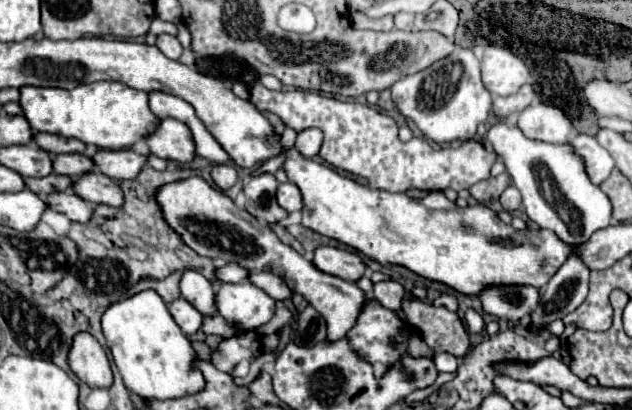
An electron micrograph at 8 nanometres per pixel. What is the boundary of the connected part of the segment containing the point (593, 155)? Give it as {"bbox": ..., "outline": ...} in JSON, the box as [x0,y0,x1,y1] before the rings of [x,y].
{"bbox":[571,134,615,186],"outline":[[[579,134],[571,140],[573,150],[577,150],[577,154],[581,154],[583,162],[585,162],[585,172],[589,174],[589,180],[599,186],[615,168],[615,162],[611,158],[611,154],[597,144],[595,136],[587,136],[587,134]]]}

